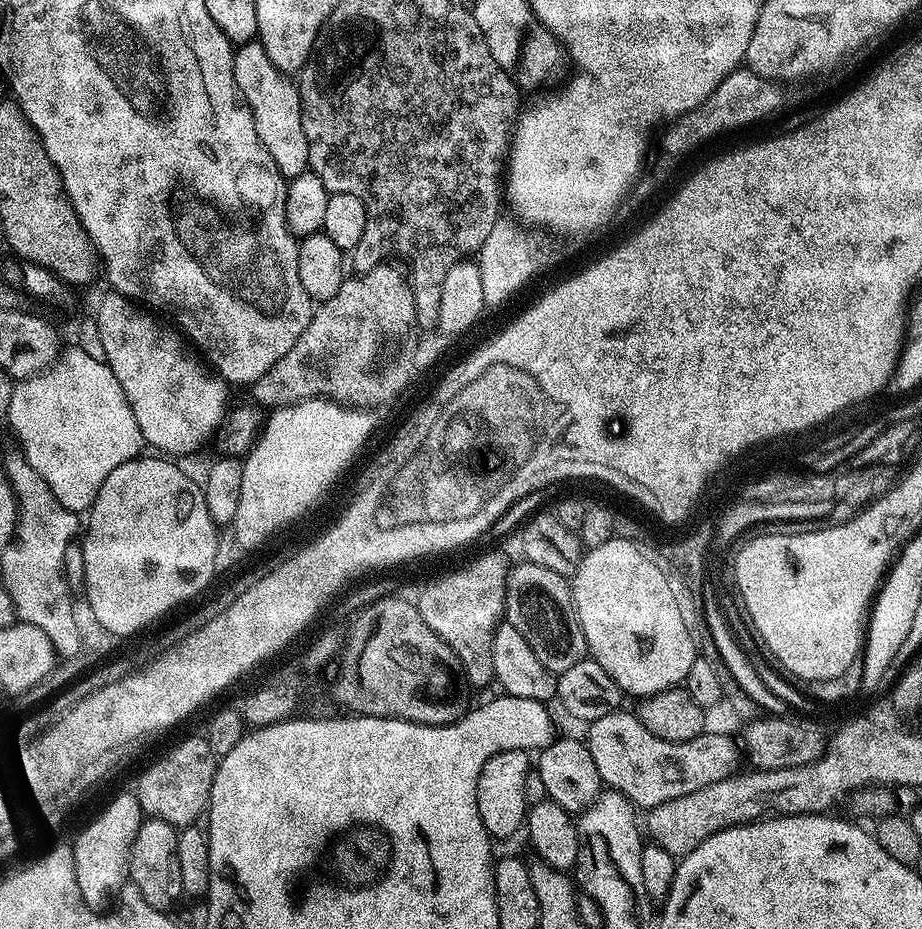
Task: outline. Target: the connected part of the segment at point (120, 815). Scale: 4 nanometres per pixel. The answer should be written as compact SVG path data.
M131 791L116 796L100 812L97 820L92 820L80 832L76 840L76 877L78 890L93 912L103 913L108 903L115 901L129 883L132 870L132 847L140 832L142 813L140 803Z

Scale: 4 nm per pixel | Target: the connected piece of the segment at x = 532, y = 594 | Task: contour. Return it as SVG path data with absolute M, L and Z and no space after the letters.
M520 562L517 568L515 565L508 573L504 616L506 622L526 638L530 650L534 650L538 662L542 662L546 670L559 674L585 659L588 643L576 617L569 581L562 574L554 574L554 570L546 570L546 566L527 562Z

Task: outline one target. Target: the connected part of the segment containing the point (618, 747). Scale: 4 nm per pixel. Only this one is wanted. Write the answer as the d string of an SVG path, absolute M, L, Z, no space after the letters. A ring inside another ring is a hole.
M617 710L591 721L587 725L586 743L601 781L611 791L622 793L637 809L657 808L662 802L694 794L702 786L714 786L714 782L737 775L742 748L731 735L703 731L686 742L666 742L650 734L639 715L631 716L624 711Z

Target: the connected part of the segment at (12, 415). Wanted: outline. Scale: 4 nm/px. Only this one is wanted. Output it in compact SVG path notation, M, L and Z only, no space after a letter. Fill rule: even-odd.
M77 346L65 347L49 368L45 368L43 372L29 376L28 379L21 380L16 384L14 394L10 398L10 410L6 424L7 427L10 426L16 431L16 436L20 439L19 451L24 453L30 466L34 466L34 470L38 470L38 474L42 474L46 486L50 486L50 490L54 490L54 498L58 498L58 502L62 502L62 506L66 506L66 510L77 514L87 513L88 509L92 507L98 490L102 490L102 482L106 482L106 478L110 478L110 474L114 470L118 470L118 466L135 460L146 448L142 438L142 430L138 430L138 422L134 422L134 410L130 410L130 402L126 402L126 394L122 390L122 386L118 386L118 378L114 378L110 366L106 362L90 358L85 351Z

